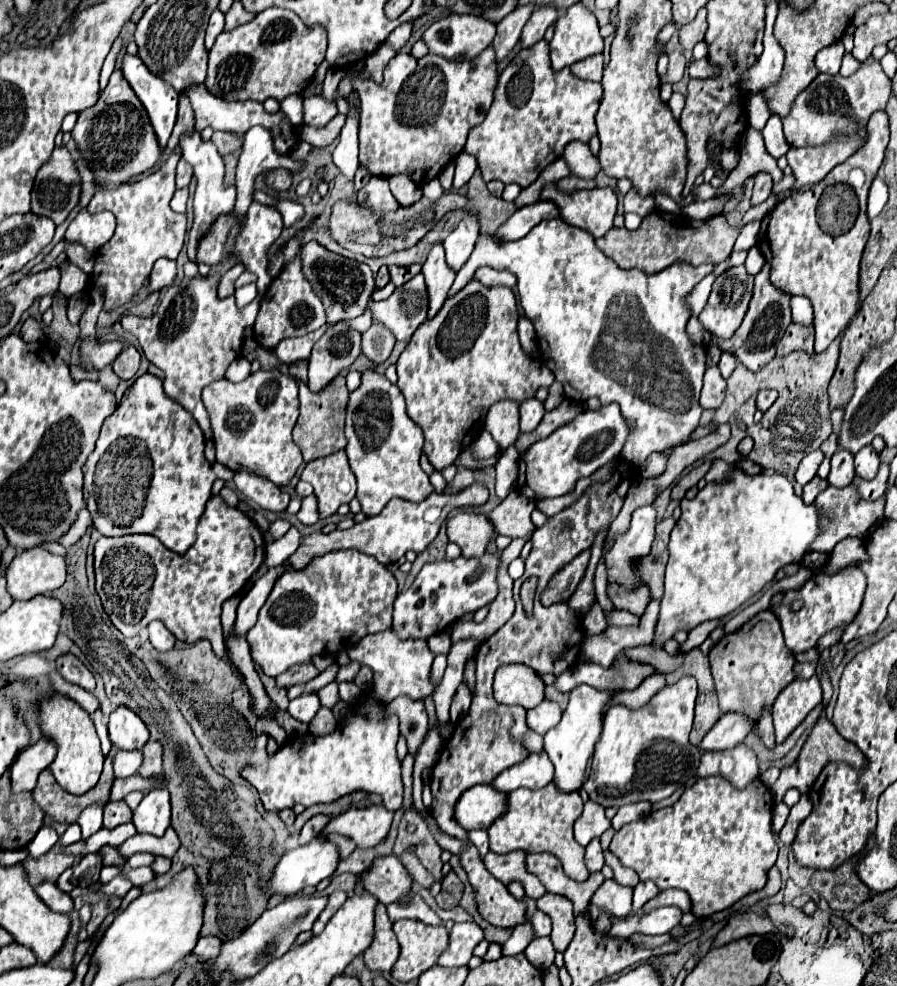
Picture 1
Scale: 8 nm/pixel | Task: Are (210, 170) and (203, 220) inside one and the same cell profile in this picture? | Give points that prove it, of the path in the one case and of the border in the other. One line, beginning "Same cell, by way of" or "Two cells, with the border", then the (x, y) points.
Same cell, by way of (202, 189)

